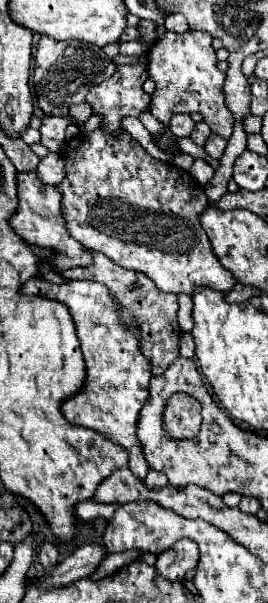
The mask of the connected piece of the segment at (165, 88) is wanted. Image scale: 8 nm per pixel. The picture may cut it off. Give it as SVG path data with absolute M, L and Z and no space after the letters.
M188 31L184 35L166 33L158 43L154 43L148 51L148 73L150 79L156 83L156 91L152 93L150 113L164 123L166 131L154 138L158 147L170 153L169 149L180 151L174 143L174 135L168 129L168 121L174 113L200 113L204 121L234 121L234 115L224 105L224 79L226 75L216 67L216 55L212 49L212 37L202 31Z

